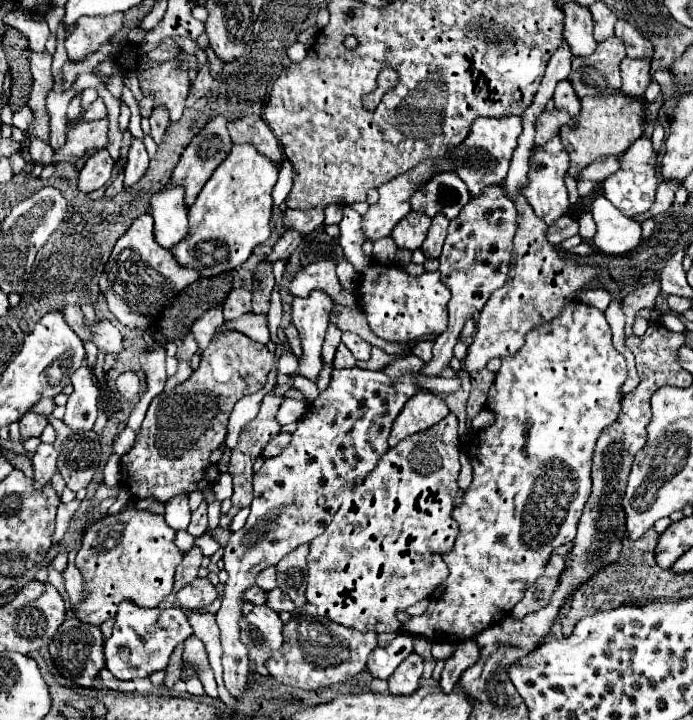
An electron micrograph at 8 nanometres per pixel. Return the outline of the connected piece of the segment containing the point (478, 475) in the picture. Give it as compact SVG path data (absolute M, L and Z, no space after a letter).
M573 300L571 304L563 306L561 316L533 328L525 336L525 344L519 348L519 352L515 352L513 356L503 356L501 358L501 368L495 372L495 382L489 388L489 396L487 396L487 408L491 408L495 412L495 422L493 422L493 426L489 426L485 430L479 430L471 436L467 456L469 456L469 462L473 466L473 480L471 480L469 488L463 492L463 502L459 506L455 506L453 512L451 512L451 516L459 524L459 534L457 534L453 550L443 554L443 560L449 568L449 578L445 578L443 584L439 584L439 588L435 588L435 592L429 596L429 606L421 616L413 616L405 622L399 622L401 632L421 636L421 638L427 638L431 642L451 642L451 644L457 644L465 638L475 638L479 632L483 632L491 624L503 620L503 616L507 616L513 610L513 606L523 598L525 590L531 584L535 584L535 580L539 576L543 576L551 552L555 548L559 548L561 544L567 544L575 538L575 530L577 530L579 516L583 512L583 504L587 502L587 496L591 494L591 456L593 456L593 448L595 448L595 442L601 436L603 428L609 426L611 422L615 422L617 416L619 416L619 410L621 410L619 390L621 390L621 384L625 382L625 378L627 378L627 362L615 350L615 346L611 344L611 330L609 330L609 324L605 320L605 314L597 308L593 308L593 306L587 306L587 304L579 302L579 300Z

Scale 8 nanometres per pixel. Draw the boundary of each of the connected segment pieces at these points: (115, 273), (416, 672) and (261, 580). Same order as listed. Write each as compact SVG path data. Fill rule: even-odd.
M141 214L133 220L129 230L117 240L107 264L101 274L99 286L107 298L109 310L113 316L135 330L145 334L157 334L155 322L161 312L171 304L171 300L189 284L199 280L201 274L189 268L183 268L171 250L161 248L153 240L153 218L149 214Z
M413 652L407 656L399 668L393 672L393 676L387 680L389 684L389 694L395 696L407 696L413 694L419 688L419 678L423 672L423 660Z
M275 566L259 572L259 576L255 578L255 586L259 586L259 588L265 590L265 592L273 590L273 588L277 586L277 584L275 584Z

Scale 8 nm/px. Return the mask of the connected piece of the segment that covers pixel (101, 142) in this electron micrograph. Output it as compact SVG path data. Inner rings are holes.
M79 118L75 124L67 128L65 144L59 150L55 150L53 160L77 164L77 160L81 160L85 154L97 152L105 148L105 144L107 144L107 118L95 122Z

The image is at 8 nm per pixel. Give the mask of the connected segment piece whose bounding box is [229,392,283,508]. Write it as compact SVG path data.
M265 394L263 402L261 402L261 410L259 414L241 430L239 434L239 442L231 452L231 462L229 462L229 474L233 476L233 506L249 506L253 500L253 488L251 488L251 478L253 478L253 464L255 460L261 456L263 446L267 446L267 442L279 434L279 422L275 420L275 414L279 410L283 402L283 396L275 396L275 394Z

